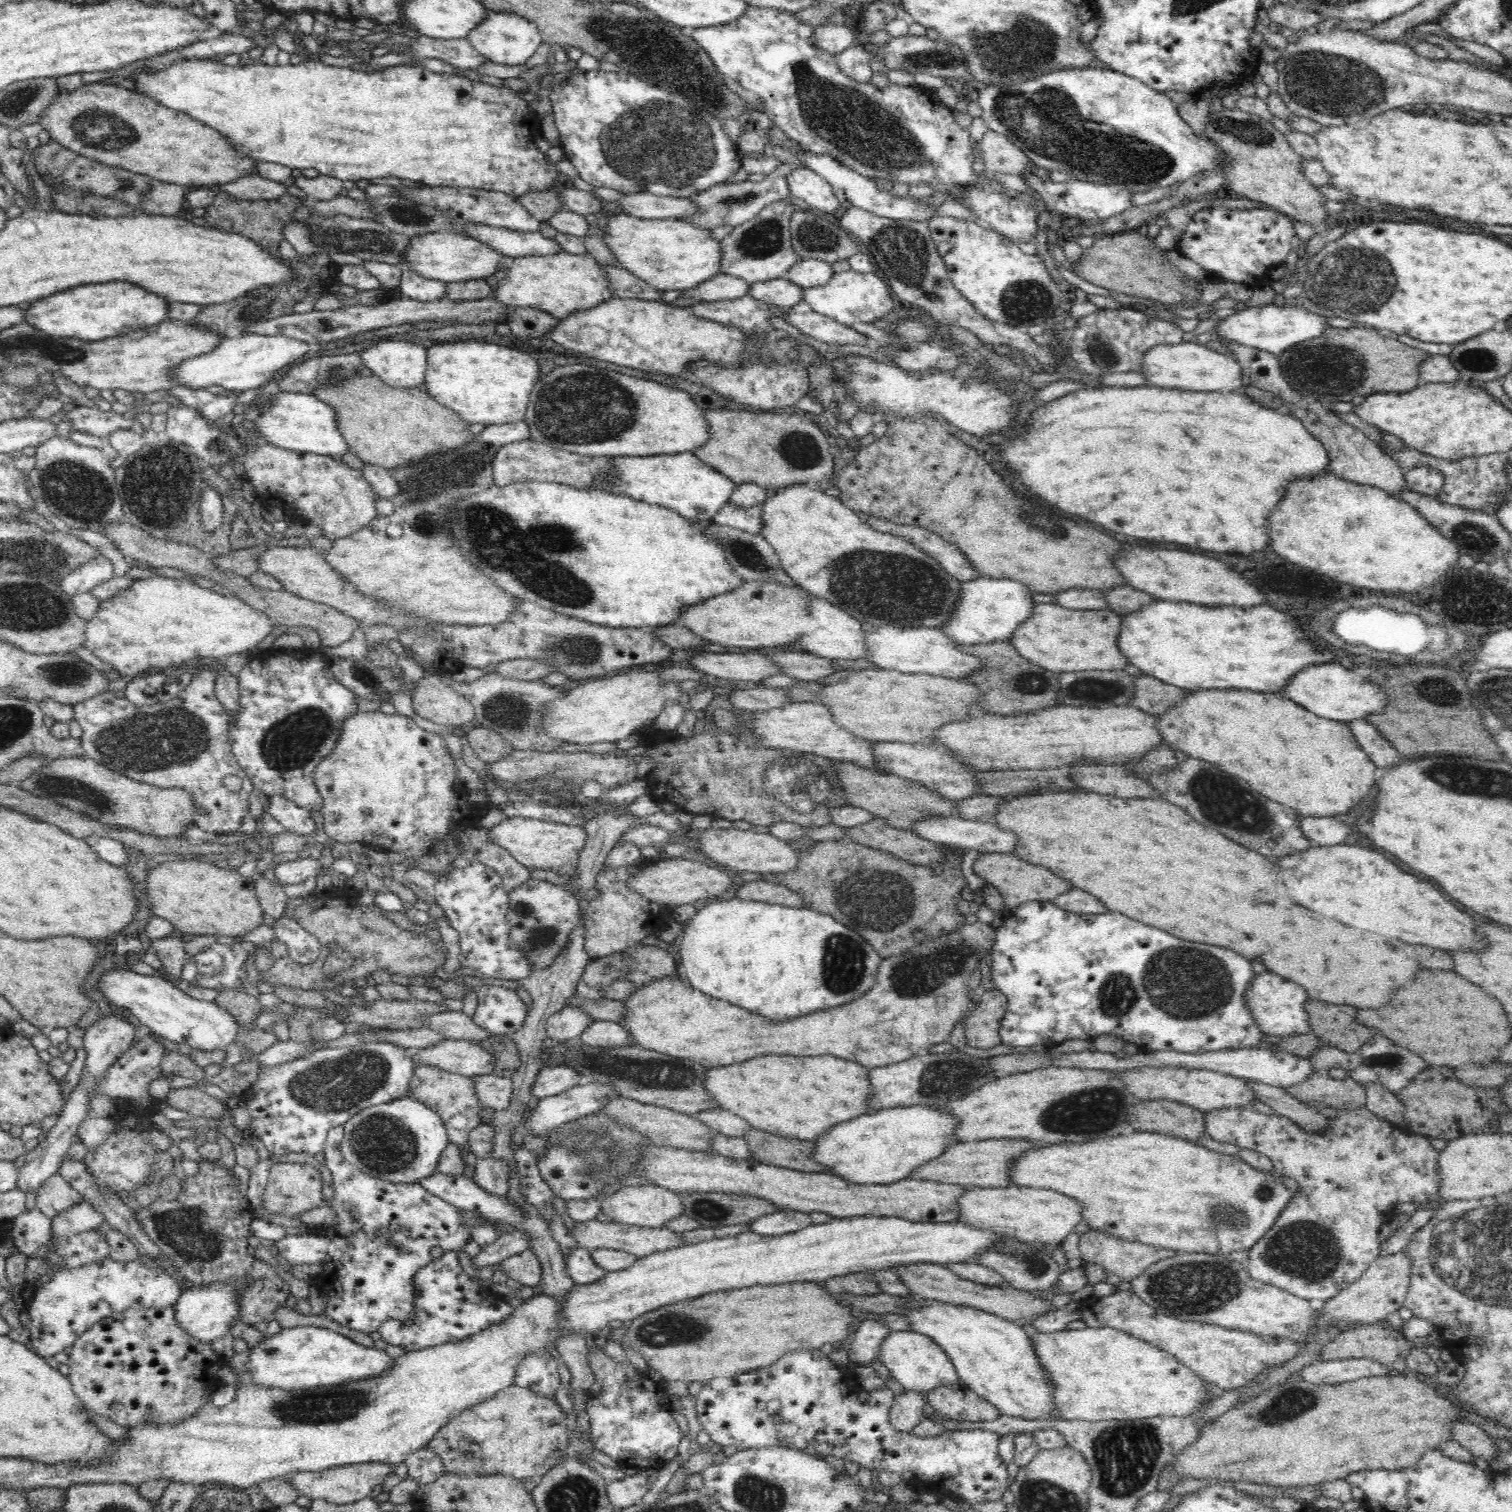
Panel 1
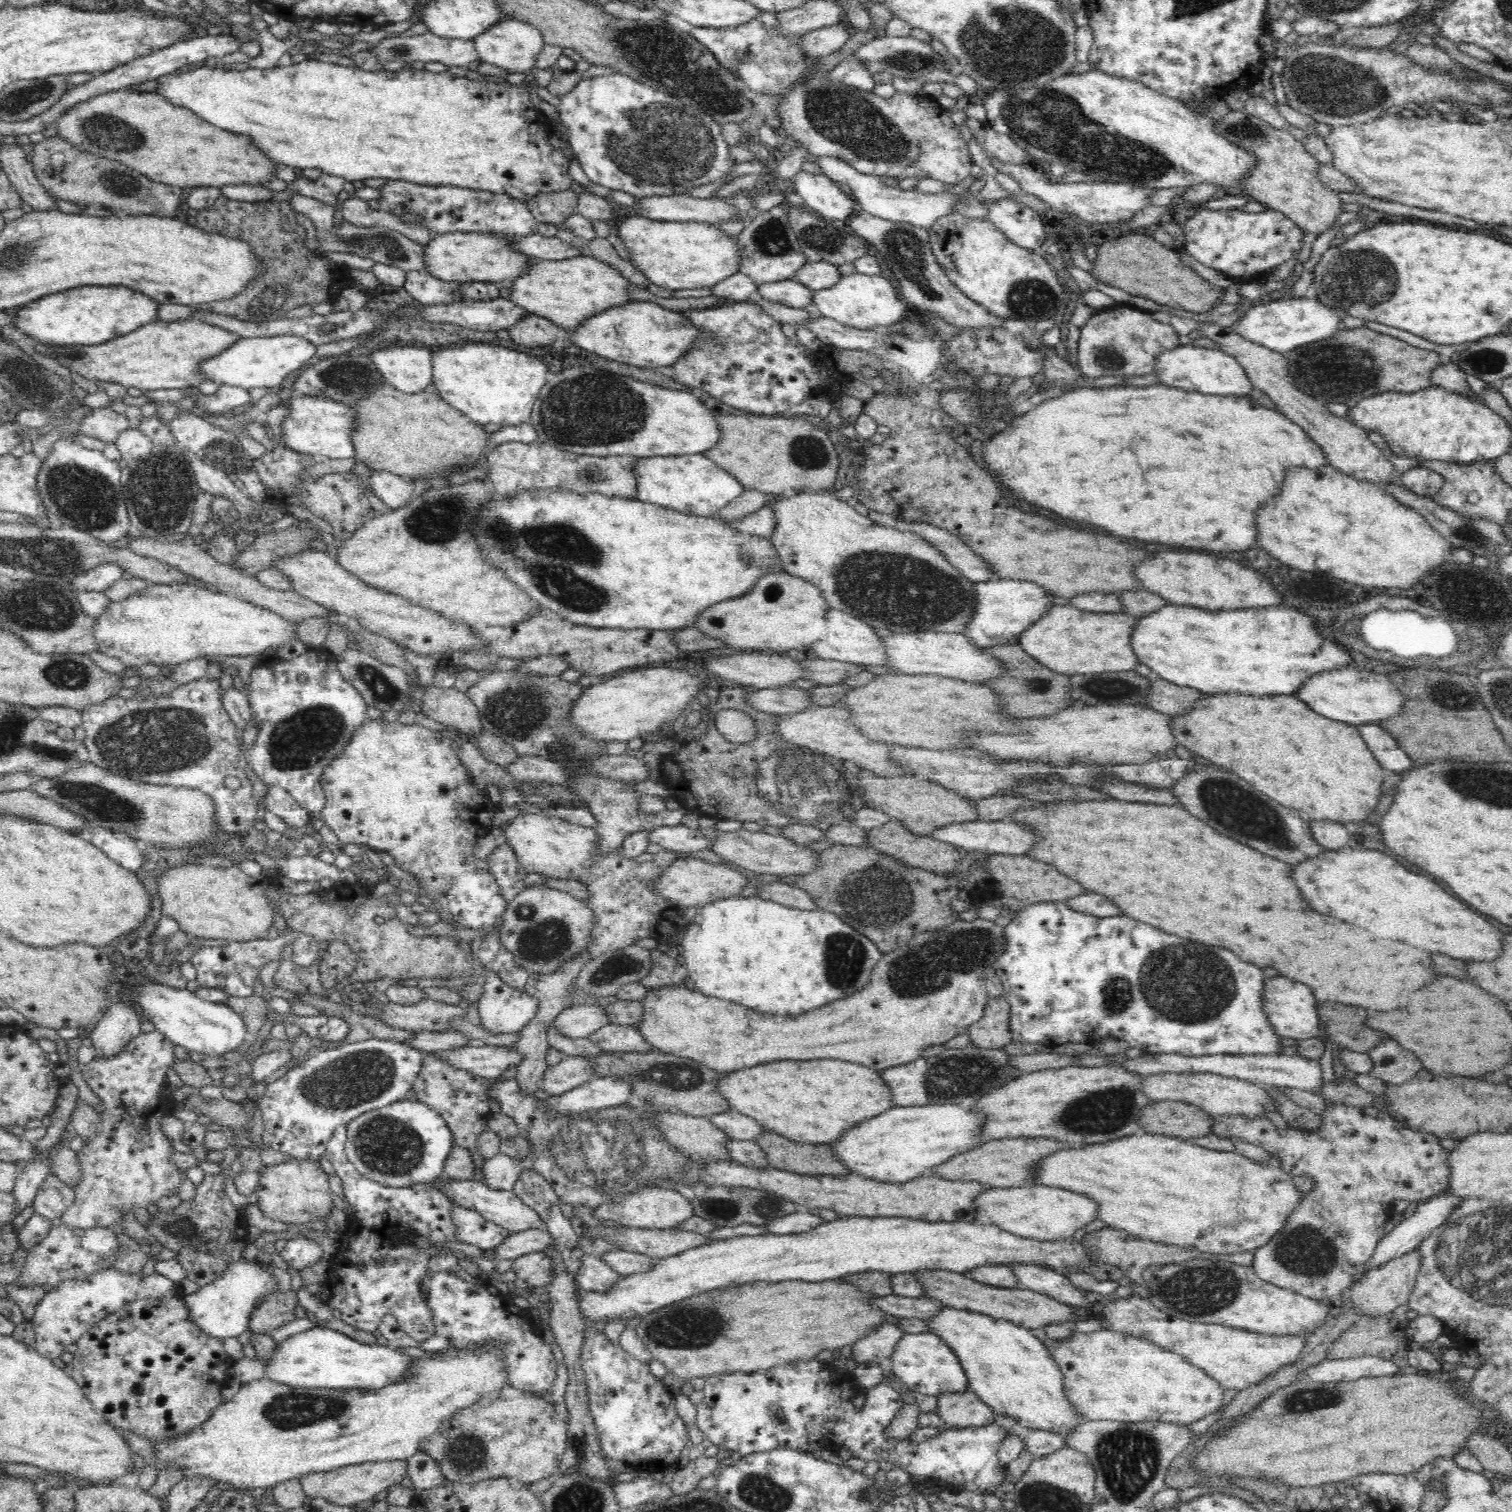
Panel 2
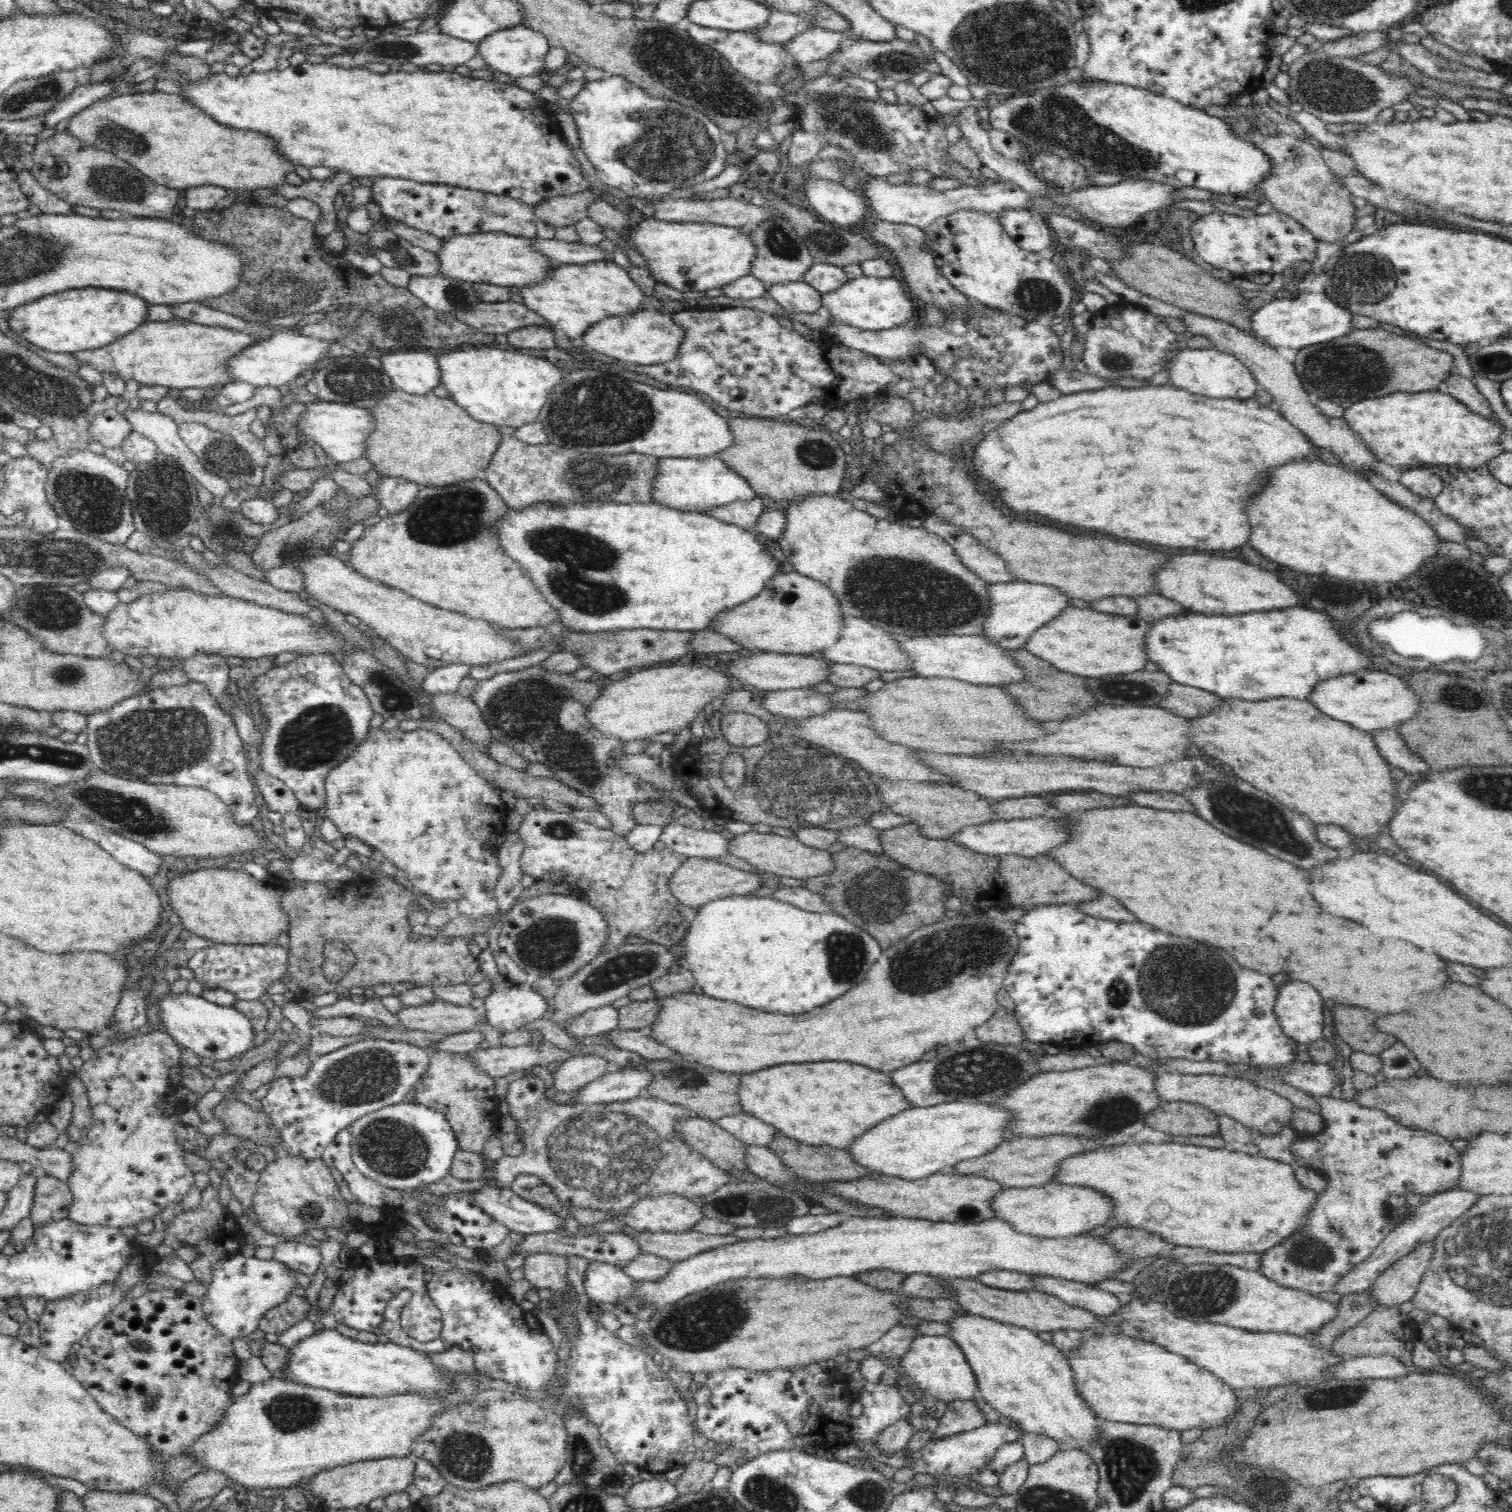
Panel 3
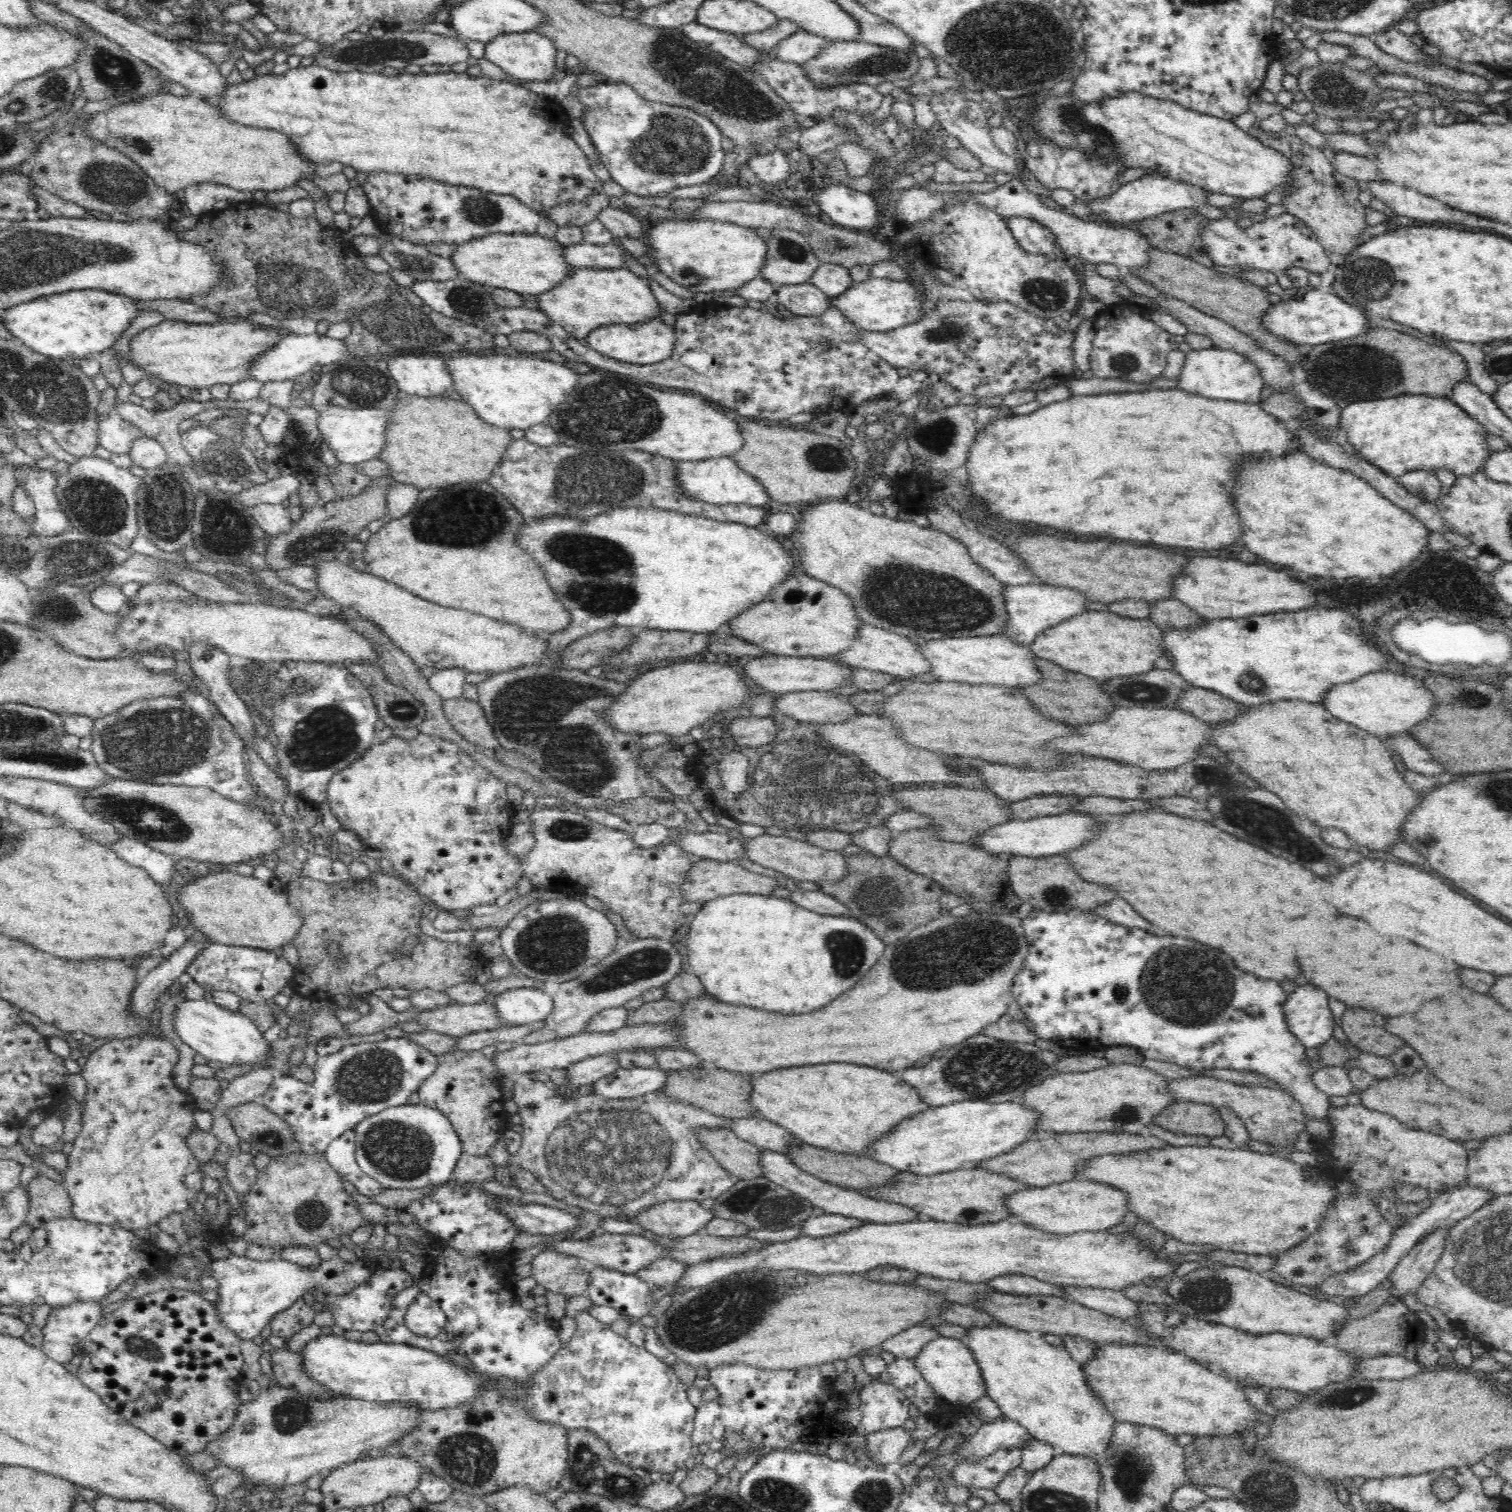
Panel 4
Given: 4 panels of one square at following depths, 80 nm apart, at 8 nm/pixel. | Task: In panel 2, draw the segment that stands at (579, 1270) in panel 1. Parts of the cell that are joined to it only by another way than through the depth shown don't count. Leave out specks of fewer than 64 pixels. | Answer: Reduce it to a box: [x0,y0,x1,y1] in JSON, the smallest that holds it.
[578,1254,620,1294]

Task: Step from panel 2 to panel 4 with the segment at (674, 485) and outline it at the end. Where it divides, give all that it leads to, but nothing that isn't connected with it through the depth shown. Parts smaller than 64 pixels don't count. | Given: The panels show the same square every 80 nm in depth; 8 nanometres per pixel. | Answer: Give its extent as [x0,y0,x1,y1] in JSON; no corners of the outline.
[678,457,772,512]

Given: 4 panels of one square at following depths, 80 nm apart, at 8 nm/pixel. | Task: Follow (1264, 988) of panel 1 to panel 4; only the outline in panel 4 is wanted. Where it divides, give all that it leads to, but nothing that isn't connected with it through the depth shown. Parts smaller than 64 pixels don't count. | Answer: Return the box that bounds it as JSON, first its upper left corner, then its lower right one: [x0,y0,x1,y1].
[1285,986,1338,1048]

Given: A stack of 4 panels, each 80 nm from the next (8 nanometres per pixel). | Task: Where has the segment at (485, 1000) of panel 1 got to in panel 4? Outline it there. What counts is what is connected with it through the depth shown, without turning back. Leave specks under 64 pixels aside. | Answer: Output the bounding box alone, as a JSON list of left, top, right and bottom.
[494,987,554,1026]

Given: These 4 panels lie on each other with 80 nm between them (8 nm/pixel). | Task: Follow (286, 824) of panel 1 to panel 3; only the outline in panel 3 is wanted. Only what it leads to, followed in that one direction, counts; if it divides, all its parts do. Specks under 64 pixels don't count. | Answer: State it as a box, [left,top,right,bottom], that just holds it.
[253,767,301,815]

